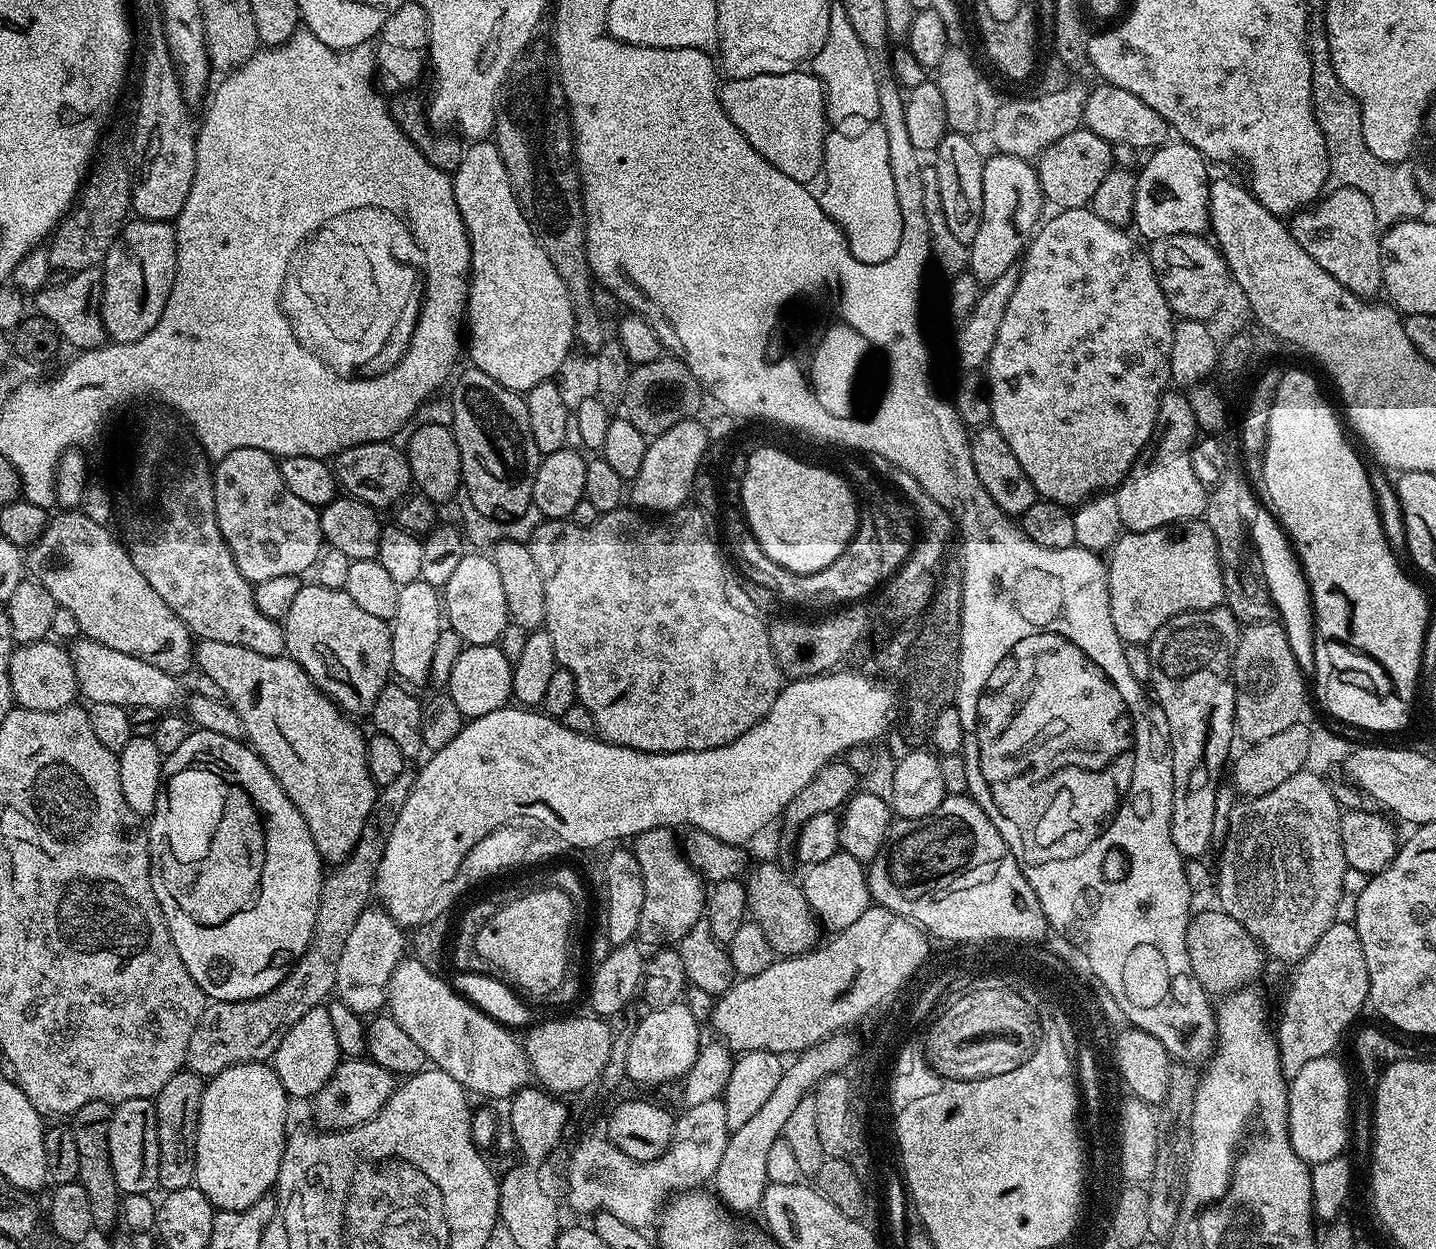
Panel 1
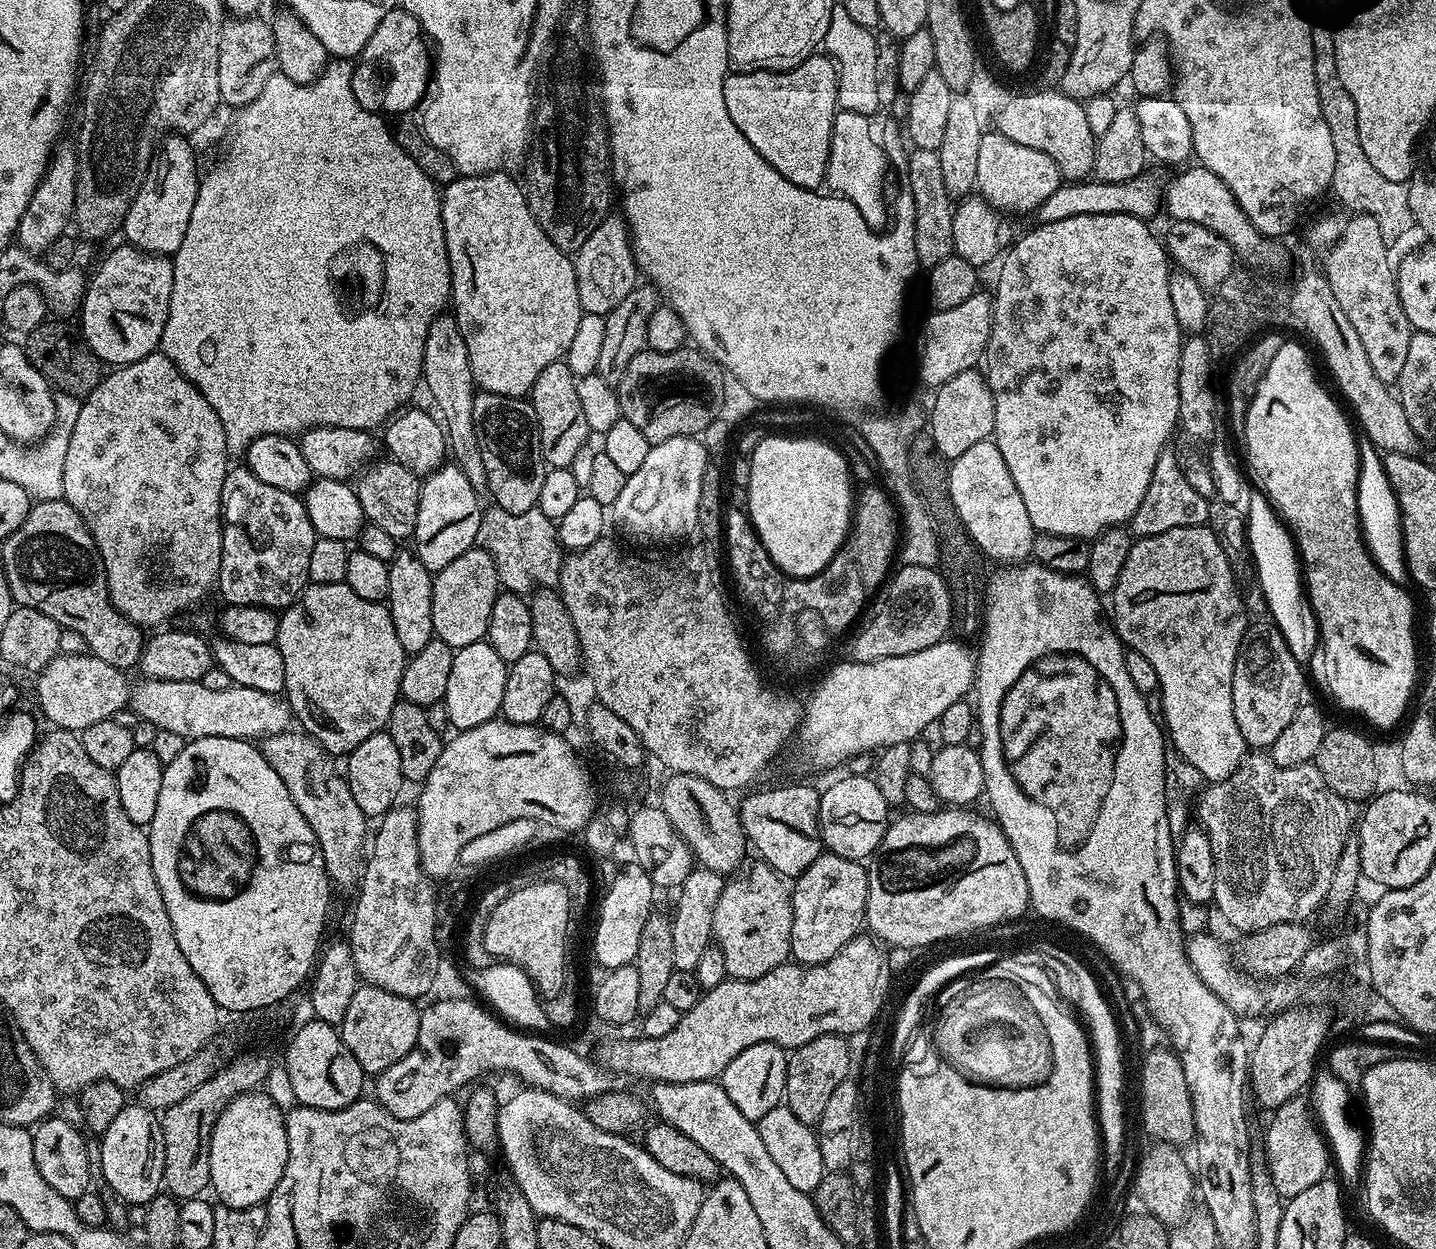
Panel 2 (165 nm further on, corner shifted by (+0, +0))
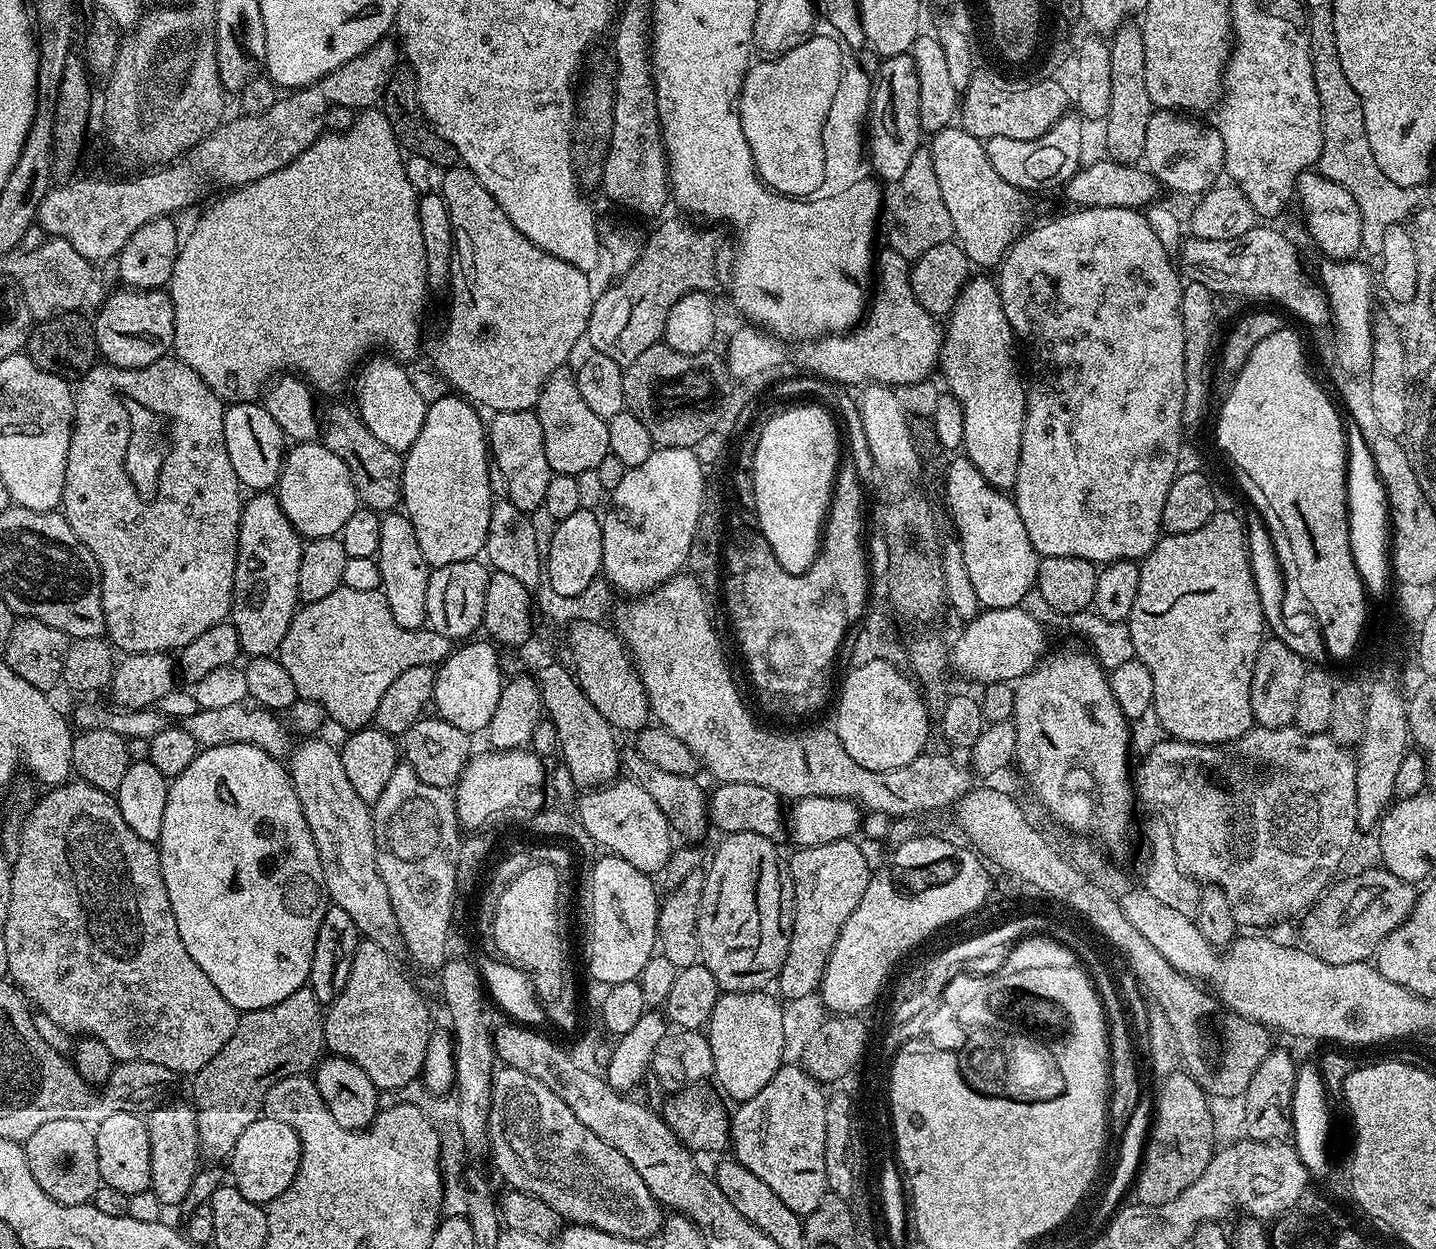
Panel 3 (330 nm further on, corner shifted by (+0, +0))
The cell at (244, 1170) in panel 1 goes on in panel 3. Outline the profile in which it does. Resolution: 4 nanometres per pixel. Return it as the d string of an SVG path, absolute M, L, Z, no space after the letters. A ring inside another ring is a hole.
M261 1115L260 1119L250 1122L246 1130L242 1130L242 1138L234 1146L230 1157L232 1163L231 1183L242 1194L242 1198L250 1198L250 1202L266 1206L290 1182L294 1182L294 1174L298 1174L300 1165L300 1139L286 1122L278 1122L278 1118Z

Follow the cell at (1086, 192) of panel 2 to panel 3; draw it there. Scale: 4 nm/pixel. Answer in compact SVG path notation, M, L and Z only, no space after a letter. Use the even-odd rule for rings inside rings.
M962 126L944 128L935 133L931 140L934 174L938 177L946 210L950 210L955 239L975 267L977 264L980 270L995 269L1029 223L1029 197L1000 177L998 170L990 166L984 141L974 138L974 134Z

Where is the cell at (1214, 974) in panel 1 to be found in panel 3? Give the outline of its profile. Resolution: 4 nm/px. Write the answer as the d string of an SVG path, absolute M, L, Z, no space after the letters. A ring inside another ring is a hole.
M1383 866L1375 867L1368 868L1357 876L1348 876L1345 880L1337 879L1303 913L1299 921L1303 947L1322 962L1349 964L1375 957L1381 942L1414 910L1417 885L1394 878L1394 874L1387 872Z

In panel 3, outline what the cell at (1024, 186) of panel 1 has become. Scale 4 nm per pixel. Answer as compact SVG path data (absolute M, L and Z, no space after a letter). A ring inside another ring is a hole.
M1066 114L1049 132L1033 140L1015 140L1014 138L990 138L984 141L984 149L990 158L990 166L1010 186L1025 194L1040 192L1043 188L1056 188L1067 184L1074 173L1082 167L1080 155L1084 152L1084 128L1081 117Z

